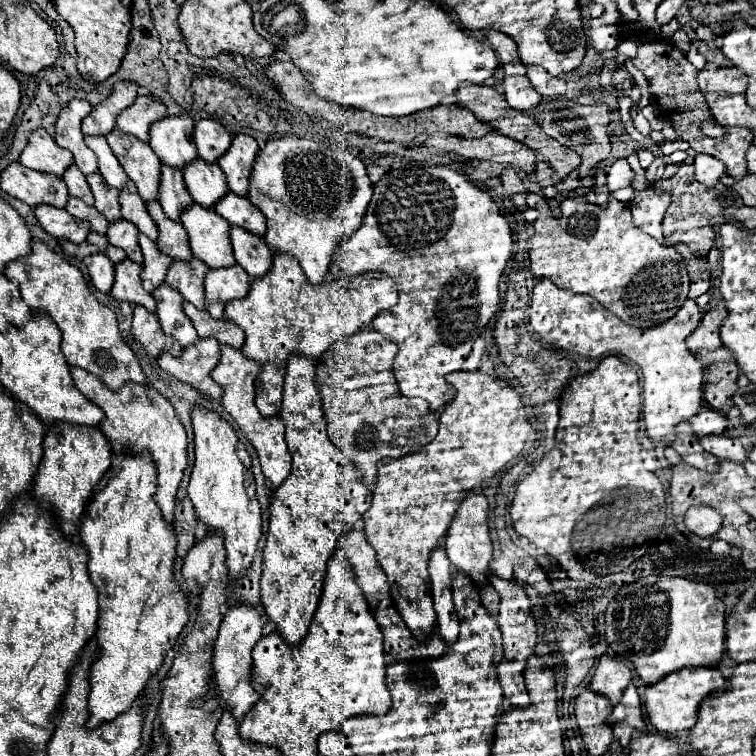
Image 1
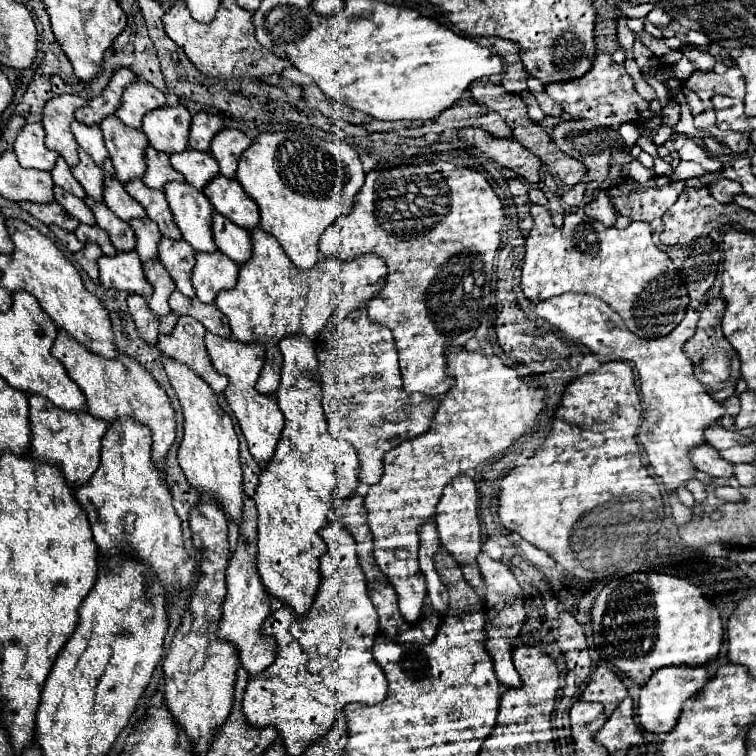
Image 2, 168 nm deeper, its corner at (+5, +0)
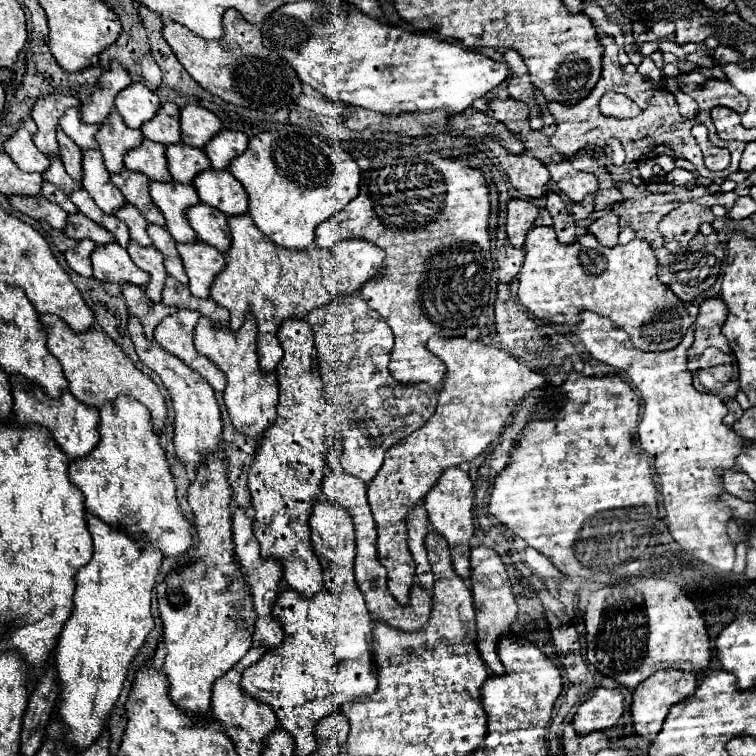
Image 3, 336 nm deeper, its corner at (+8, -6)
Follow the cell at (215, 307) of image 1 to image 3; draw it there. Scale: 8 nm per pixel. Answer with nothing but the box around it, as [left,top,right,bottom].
[177,242,225,298]

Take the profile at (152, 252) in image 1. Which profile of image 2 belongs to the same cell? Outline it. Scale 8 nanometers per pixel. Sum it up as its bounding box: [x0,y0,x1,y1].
[128,218,162,264]

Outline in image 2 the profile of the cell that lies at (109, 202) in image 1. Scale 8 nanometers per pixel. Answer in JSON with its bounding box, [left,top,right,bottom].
[72,148,102,202]

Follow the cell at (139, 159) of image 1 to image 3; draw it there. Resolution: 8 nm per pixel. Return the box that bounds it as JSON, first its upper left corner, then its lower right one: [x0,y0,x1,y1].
[95,108,143,174]

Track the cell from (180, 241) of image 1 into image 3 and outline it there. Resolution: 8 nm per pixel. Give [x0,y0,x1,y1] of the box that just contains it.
[111,170,165,226]

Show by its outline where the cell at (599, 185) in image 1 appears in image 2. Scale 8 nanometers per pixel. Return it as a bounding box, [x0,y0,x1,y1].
[584,192,616,226]

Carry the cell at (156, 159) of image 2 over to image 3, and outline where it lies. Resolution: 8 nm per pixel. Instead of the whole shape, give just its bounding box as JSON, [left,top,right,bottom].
[125,140,171,182]

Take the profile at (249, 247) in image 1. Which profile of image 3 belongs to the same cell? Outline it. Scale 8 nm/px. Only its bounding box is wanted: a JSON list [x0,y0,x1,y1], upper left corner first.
[187,202,231,254]

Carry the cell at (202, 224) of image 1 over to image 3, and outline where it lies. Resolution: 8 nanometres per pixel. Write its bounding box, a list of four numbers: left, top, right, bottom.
[151,182,199,244]

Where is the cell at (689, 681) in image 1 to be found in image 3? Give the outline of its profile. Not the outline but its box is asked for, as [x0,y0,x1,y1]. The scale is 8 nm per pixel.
[631,670,697,742]

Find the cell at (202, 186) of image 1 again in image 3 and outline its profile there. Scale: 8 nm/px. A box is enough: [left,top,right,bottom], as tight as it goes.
[165,144,211,184]

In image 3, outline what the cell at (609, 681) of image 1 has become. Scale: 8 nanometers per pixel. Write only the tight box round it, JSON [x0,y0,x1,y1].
[573,686,623,734]

